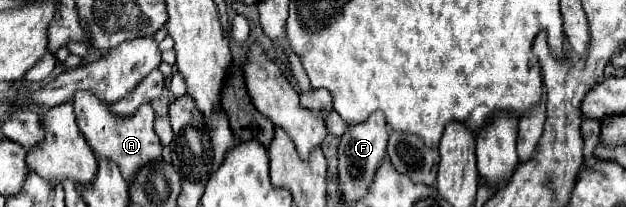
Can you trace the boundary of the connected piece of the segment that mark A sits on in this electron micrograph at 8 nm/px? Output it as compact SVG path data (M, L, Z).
M77 92L77 96L73 98L73 106L77 114L77 126L87 138L95 156L115 162L127 182L135 180L137 172L147 164L161 160L163 144L155 132L155 112L149 104L141 106L137 116L129 120L115 120L115 116L109 112L109 106L91 92Z

